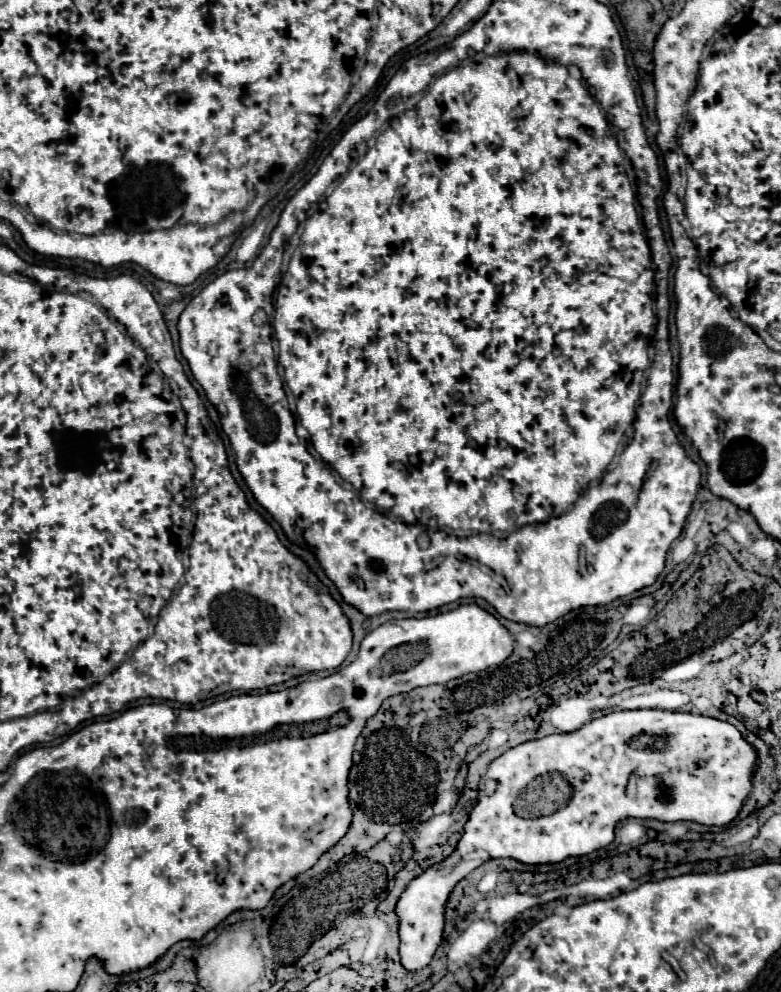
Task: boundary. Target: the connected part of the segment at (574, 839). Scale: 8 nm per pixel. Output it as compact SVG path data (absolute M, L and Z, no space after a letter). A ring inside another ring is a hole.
M620 710L620 712L612 712L612 714L606 714L602 718L596 718L588 724L584 724L580 730L574 730L574 732L568 732L568 734L552 734L552 736L546 736L546 738L540 738L540 740L530 740L530 742L524 742L524 744L518 744L516 750L510 748L508 752L504 752L502 756L498 756L486 770L486 774L482 776L480 780L480 792L478 792L478 806L470 812L470 818L468 822L464 824L464 836L462 840L458 842L454 854L450 858L446 858L444 862L440 864L434 864L430 866L428 870L424 870L418 878L414 878L406 892L402 894L398 906L396 906L396 912L400 916L400 958L402 958L402 966L408 970L408 972L416 972L416 970L422 970L426 968L430 962L432 962L432 956L436 952L436 948L440 946L442 942L442 932L444 932L444 916L446 916L446 902L448 902L448 896L450 892L454 890L454 886L466 878L472 870L476 870L478 866L482 866L484 862L492 860L492 858L514 858L522 864L558 864L562 860L566 860L568 856L584 856L584 854L590 854L598 848L604 848L608 846L612 840L614 840L614 830L616 830L616 824L626 820L626 818L654 818L654 820L662 820L662 822L678 822L678 820L688 820L688 822L696 822L696 824L704 824L704 826L728 826L742 810L744 802L748 800L750 792L752 792L752 780L750 780L750 774L752 770L756 768L758 764L758 752L756 748L744 740L744 736L740 734L740 730L736 726L732 726L730 722L722 722L718 718L710 718L710 716L700 716L700 714L690 714L690 712L664 712L664 710ZM636 734L658 734L658 736L666 736L668 740L668 750L664 752L640 752L640 750L634 750L630 748L630 740L636 736ZM552 770L558 770L566 776L566 780L570 780L570 784L574 786L574 796L572 800L566 804L566 808L554 812L554 816L542 816L538 820L522 820L520 816L514 816L514 796L518 796L518 792L530 782L534 780L534 776L542 776L542 772L552 772Z

